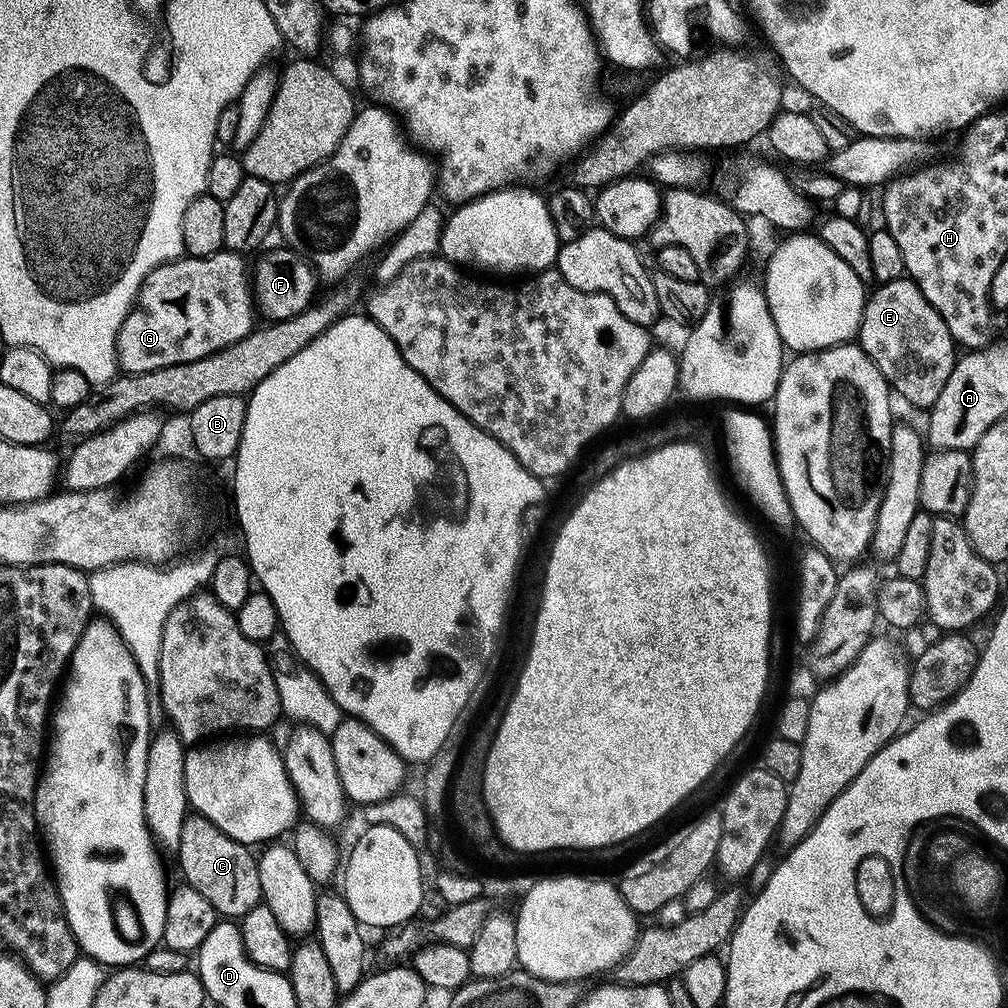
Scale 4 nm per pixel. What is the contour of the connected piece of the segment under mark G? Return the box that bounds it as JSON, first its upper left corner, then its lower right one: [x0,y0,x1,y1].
[116,250,257,373]

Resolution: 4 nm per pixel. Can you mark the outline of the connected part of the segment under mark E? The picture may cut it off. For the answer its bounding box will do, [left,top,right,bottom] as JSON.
[858,278,958,410]

